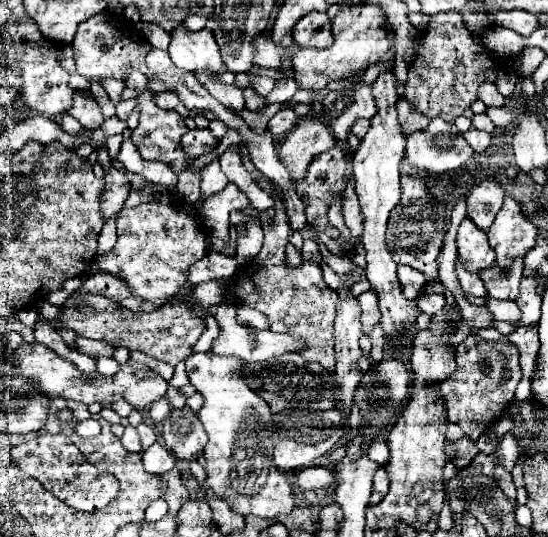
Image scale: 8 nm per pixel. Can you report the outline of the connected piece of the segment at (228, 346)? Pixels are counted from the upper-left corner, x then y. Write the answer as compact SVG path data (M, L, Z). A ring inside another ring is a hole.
M220 303L218 305L220 309L220 333L218 337L212 341L212 349L210 353L214 355L224 355L224 357L238 357L246 363L262 363L262 361L268 361L270 357L276 357L276 355L282 355L282 353L292 353L292 351L300 351L304 349L302 341L290 337L290 335L284 335L284 333L272 333L268 329L248 329L248 327L242 327L236 323L236 305L232 303Z

